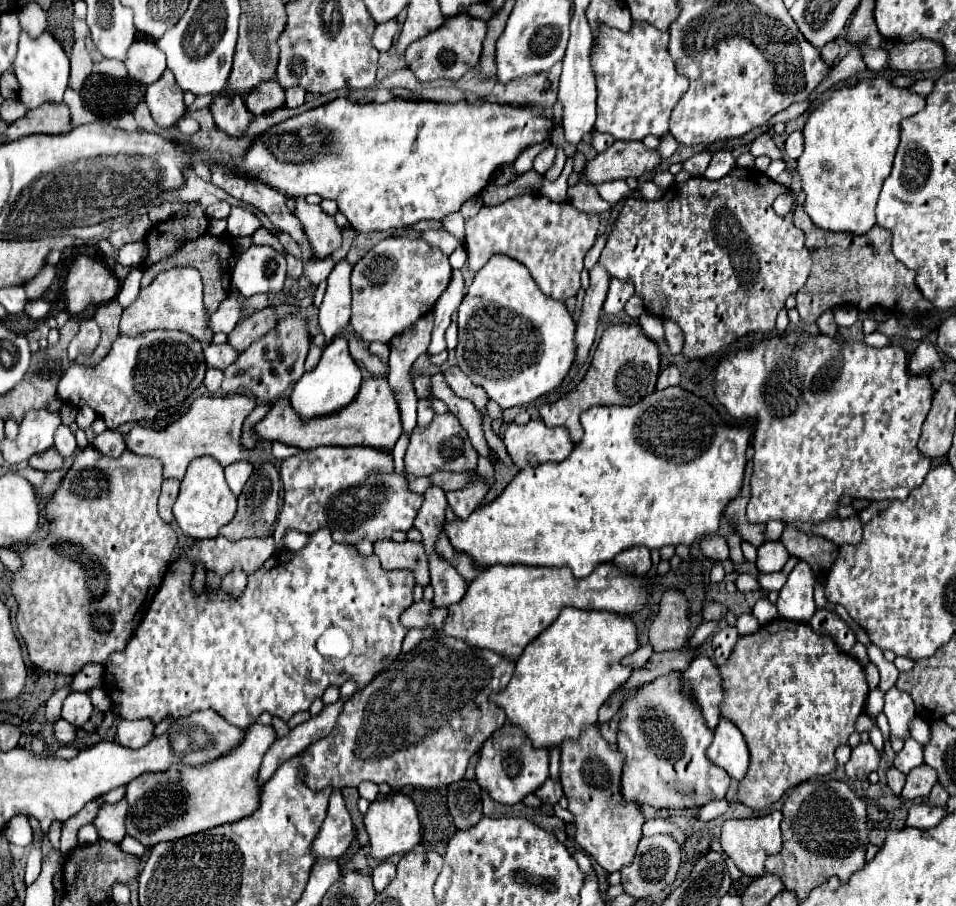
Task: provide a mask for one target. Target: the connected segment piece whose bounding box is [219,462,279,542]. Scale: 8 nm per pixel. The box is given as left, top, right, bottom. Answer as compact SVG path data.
M263 462L259 468L255 468L251 478L247 480L243 494L239 496L239 506L237 506L235 518L227 526L223 526L219 530L219 534L231 542L237 542L237 540L243 540L249 536L255 536L255 538L269 536L271 526L277 520L277 512L279 512L277 500L279 500L279 472L271 462Z

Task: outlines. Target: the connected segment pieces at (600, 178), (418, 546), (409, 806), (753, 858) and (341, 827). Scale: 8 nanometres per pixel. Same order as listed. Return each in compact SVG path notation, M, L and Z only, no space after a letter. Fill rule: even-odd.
M615 140L605 152L597 154L587 162L581 182L601 184L607 180L643 176L659 166L661 154L657 150L647 150L643 142L635 140Z
M379 540L373 544L375 556L381 560L381 566L387 570L407 568L415 572L417 584L427 586L431 582L429 578L429 558L425 554L425 548L421 542L393 542L393 540Z
M393 794L385 800L371 802L365 814L365 828L369 834L369 854L375 860L385 860L391 854L405 854L421 840L421 824L415 810L415 804L405 794Z
M773 812L773 814L761 816L761 818L727 820L723 824L721 836L719 836L721 848L723 848L723 852L735 862L735 866L745 876L759 878L759 876L765 874L765 870L763 870L765 858L771 856L771 854L779 854L779 848L781 848L781 830L779 830L779 824L781 824L781 812Z
M333 790L327 818L323 822L317 840L313 842L313 850L317 858L341 858L353 838L355 838L355 830L353 830L351 814L347 812L341 790Z

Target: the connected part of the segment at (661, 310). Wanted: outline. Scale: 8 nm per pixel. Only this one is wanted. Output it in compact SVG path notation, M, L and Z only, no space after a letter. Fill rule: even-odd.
M735 168L731 170L725 178L721 180L707 180L703 176L695 176L687 182L681 184L671 184L665 192L665 196L661 200L649 202L649 200L637 200L633 196L627 196L623 200L619 218L615 222L615 228L611 230L607 244L603 248L603 254L599 258L599 262L609 270L609 274L613 278L619 278L623 282L633 282L635 284L635 294L639 294L647 306L647 310L659 318L669 318L675 320L683 334L685 334L685 346L683 346L683 356L687 358L707 358L723 348L727 348L731 342L735 342L737 338L743 338L747 334L771 334L771 330L775 330L775 320L779 310L785 306L787 296L797 294L797 290L807 282L809 270L811 270L811 256L809 250L805 248L805 234L793 226L793 216L777 216L773 210L773 202L779 194L789 192L785 186L773 182L771 178L767 178L763 172L755 170L755 168Z

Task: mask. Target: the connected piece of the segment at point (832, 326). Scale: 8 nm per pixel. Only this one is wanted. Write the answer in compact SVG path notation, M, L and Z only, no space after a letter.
M829 310L829 312L823 312L823 314L819 316L817 326L819 326L819 330L821 330L823 334L827 334L827 336L835 336L835 334L837 334L837 324L835 324L835 320L833 320L833 312L831 312L831 310Z

